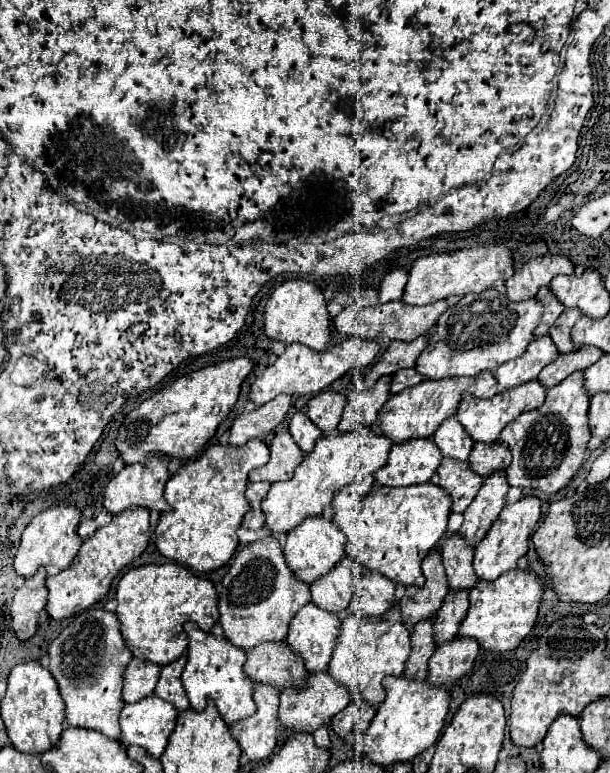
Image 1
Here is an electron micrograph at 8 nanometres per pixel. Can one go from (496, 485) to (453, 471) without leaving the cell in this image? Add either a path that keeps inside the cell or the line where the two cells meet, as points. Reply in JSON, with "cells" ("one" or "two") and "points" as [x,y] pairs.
{"cells":"two","points":[[463,513],[465,513],[469,504],[473,502],[475,496],[479,493],[484,479]]}

